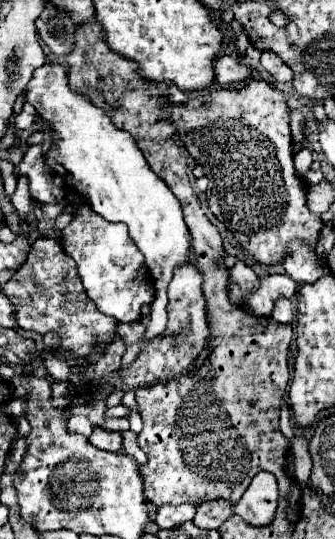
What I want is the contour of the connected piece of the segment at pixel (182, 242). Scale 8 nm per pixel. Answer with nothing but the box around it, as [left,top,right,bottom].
[25,65,191,369]

